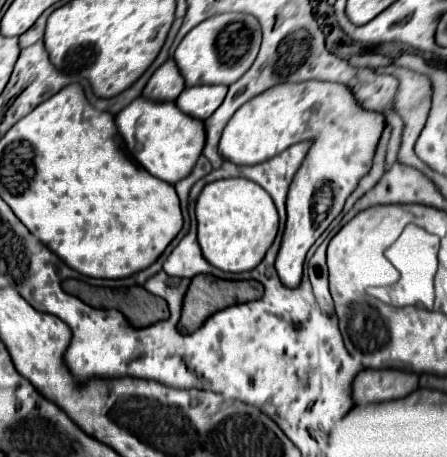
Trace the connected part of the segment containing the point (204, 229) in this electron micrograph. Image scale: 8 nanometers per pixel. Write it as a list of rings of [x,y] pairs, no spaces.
[[[246,178],[210,182],[196,200],[198,244],[204,258],[224,272],[256,268],[278,234],[278,212],[270,194]]]

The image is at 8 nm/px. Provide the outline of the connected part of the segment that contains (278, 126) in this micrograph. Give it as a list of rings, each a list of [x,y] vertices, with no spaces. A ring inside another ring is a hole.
[[[318,80],[272,86],[268,92],[258,94],[256,98],[246,102],[242,108],[238,108],[238,112],[234,112],[234,116],[226,124],[222,138],[220,138],[218,152],[224,160],[230,160],[238,166],[252,166],[252,164],[264,162],[286,150],[292,144],[296,144],[296,142],[314,140],[304,164],[300,166],[300,170],[296,172],[292,180],[292,186],[289,187],[286,198],[288,217],[284,234],[282,234],[282,244],[280,244],[278,256],[276,256],[276,272],[278,272],[280,282],[286,288],[298,288],[308,248],[330,226],[330,222],[342,212],[344,202],[352,194],[352,190],[358,186],[358,180],[364,174],[368,174],[382,130],[384,130],[384,116],[382,114],[362,110],[358,106],[358,102],[352,100],[352,92],[348,88],[344,88],[342,84],[326,84],[326,82],[318,82]],[[324,188],[332,190],[334,196],[316,196]]]

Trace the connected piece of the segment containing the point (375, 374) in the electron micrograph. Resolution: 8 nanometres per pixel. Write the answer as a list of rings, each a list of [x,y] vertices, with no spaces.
[[[362,370],[352,382],[354,406],[396,400],[414,392],[418,374],[404,370]]]

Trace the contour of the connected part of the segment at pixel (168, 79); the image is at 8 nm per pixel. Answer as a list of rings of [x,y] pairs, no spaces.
[[[168,58],[148,80],[142,96],[156,102],[174,102],[176,96],[184,90],[184,78],[178,72],[178,66]]]

